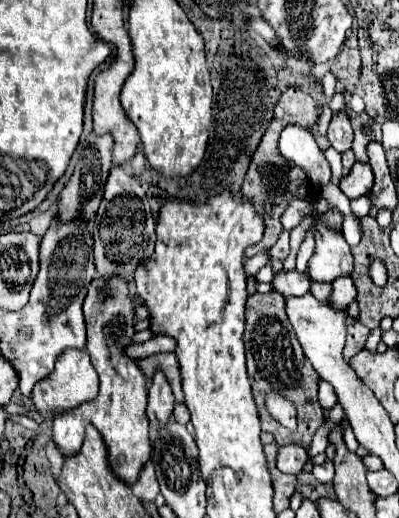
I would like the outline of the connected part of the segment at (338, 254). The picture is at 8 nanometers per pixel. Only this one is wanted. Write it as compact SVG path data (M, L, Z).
M323 196L311 200L313 210L317 210L315 220L315 256L308 264L307 273L313 280L333 282L341 276L349 276L353 272L353 256L349 244L343 240L339 230L333 230L325 224L325 214L331 210Z

